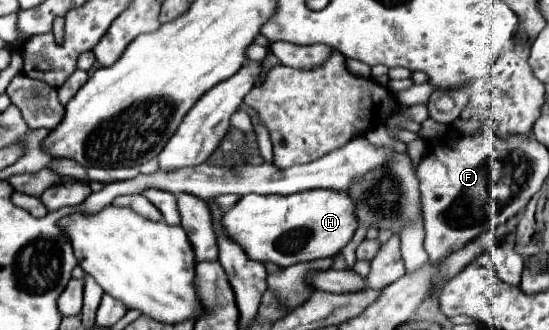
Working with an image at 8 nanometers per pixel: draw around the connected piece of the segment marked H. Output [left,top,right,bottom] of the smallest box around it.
[222,189,358,267]

